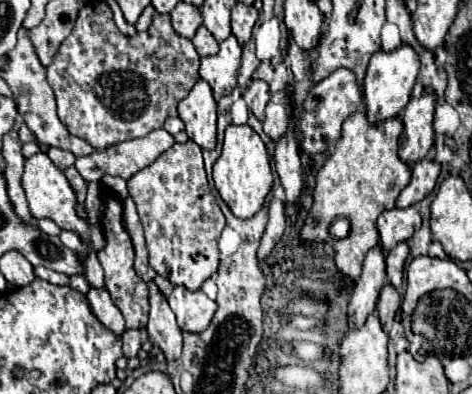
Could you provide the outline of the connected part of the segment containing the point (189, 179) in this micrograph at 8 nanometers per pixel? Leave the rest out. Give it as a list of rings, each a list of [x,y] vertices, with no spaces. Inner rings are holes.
[[[193,140],[173,144],[153,164],[129,180],[129,194],[137,204],[145,228],[149,264],[153,270],[175,286],[183,284],[187,290],[199,290],[201,284],[217,272],[217,240],[225,228],[225,216],[207,184],[201,148]]]

